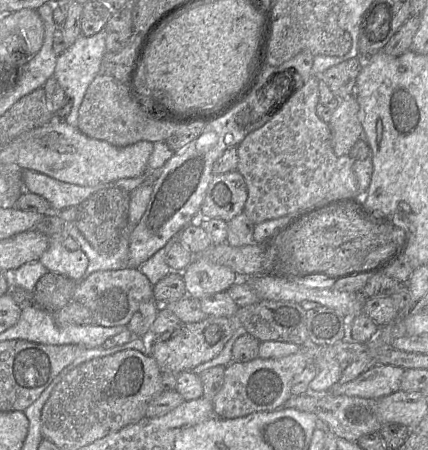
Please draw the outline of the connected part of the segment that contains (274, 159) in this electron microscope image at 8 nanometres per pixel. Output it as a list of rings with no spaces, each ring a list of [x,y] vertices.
[[[313,74],[300,89],[293,92],[292,97],[279,113],[261,128],[249,133],[237,146],[236,171],[244,178],[247,188],[243,213],[254,224],[297,214],[328,199],[329,180],[336,168],[338,157],[333,151],[329,124],[324,123],[316,114],[316,106],[319,103],[319,79],[320,76]]]

